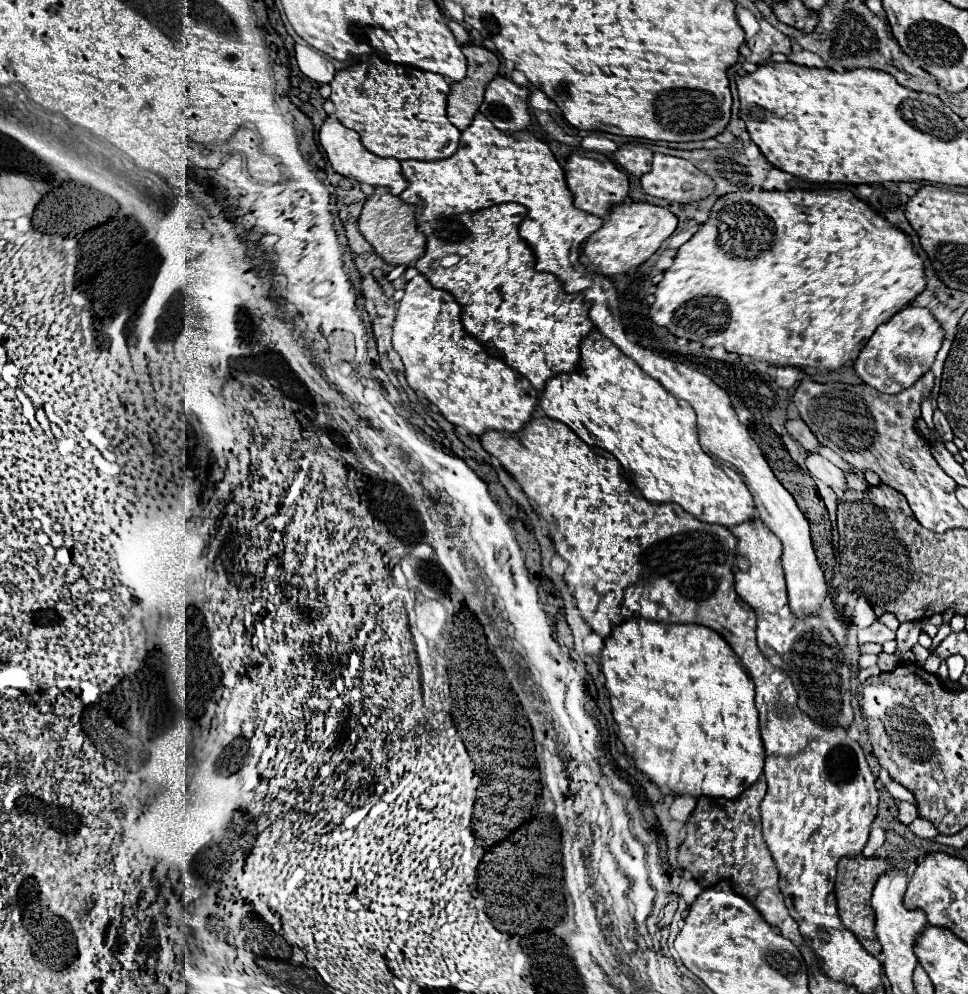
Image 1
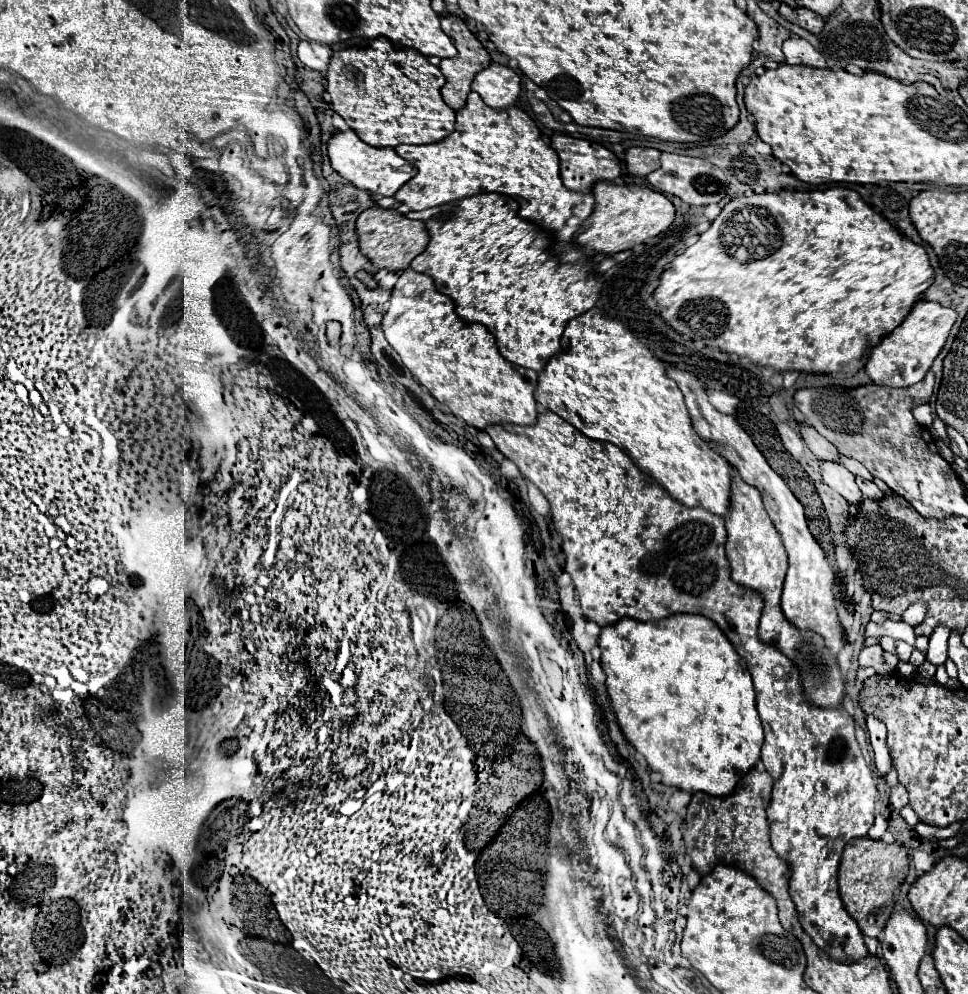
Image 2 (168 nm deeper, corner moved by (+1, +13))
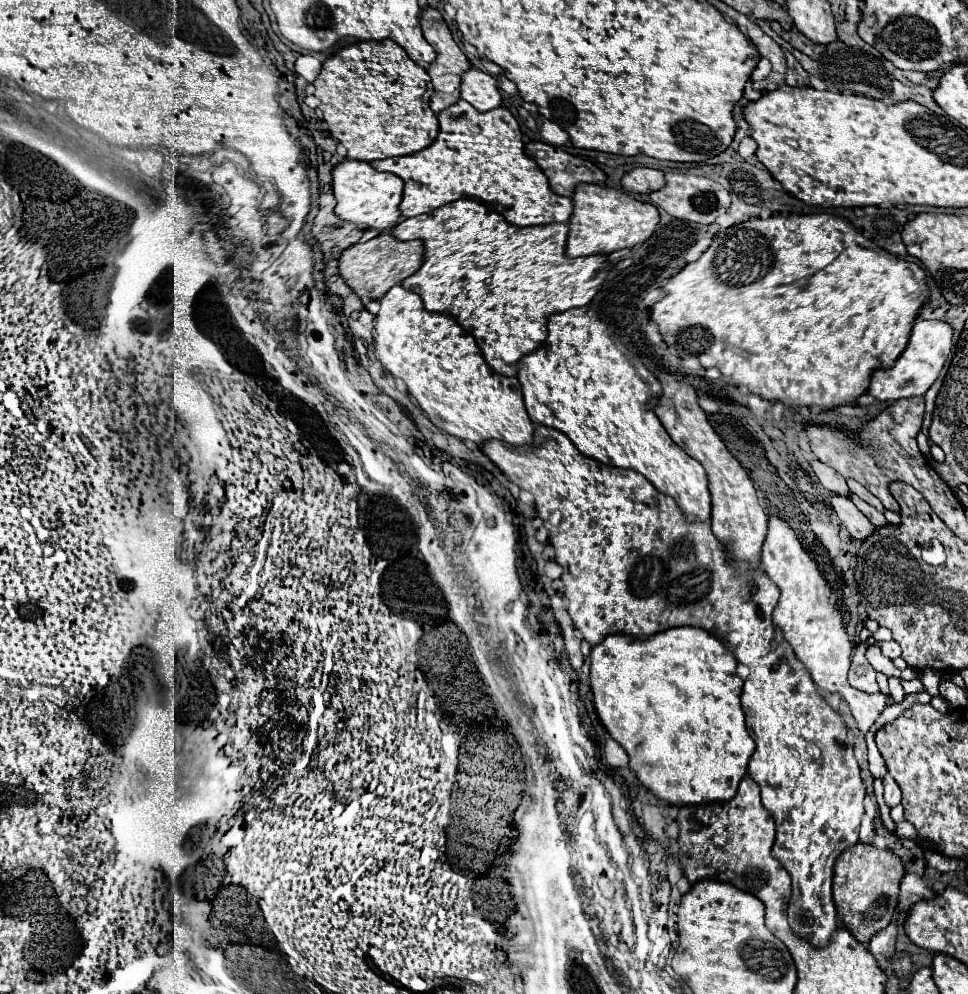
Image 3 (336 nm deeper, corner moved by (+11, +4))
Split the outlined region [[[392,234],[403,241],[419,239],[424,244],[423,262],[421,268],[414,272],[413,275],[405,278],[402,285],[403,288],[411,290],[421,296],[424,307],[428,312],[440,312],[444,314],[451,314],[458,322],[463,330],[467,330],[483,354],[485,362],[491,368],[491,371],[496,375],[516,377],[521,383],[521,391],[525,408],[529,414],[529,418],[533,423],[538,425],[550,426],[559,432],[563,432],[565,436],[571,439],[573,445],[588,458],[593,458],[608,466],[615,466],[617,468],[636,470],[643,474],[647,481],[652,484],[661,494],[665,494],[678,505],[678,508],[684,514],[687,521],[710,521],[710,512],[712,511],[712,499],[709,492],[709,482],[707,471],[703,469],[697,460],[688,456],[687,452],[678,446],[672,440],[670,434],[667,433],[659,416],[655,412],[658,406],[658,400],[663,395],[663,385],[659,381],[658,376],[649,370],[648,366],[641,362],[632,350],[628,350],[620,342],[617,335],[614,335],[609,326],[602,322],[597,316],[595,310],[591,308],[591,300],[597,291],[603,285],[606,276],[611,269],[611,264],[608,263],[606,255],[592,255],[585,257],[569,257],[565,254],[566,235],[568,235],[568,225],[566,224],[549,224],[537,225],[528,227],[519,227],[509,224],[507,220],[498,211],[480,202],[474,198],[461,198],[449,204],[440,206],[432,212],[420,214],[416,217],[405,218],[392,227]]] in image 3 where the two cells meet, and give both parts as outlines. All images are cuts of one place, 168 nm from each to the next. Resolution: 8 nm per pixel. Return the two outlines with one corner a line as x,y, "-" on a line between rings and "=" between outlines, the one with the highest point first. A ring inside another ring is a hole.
461,198
460,200
455,200
455,202
440,206
440,208
437,208
432,212
420,214
416,217
405,218
405,220
396,224
395,227
392,227
392,234
403,241
419,239
424,244
421,268
419,268
417,272
414,272
413,275
403,280
403,288
411,290
418,294
418,296
421,296
424,307
428,312
451,314
451,316
455,318
455,321
458,322
459,326
461,326
463,330
467,330
467,332
475,338
475,342
479,345
485,362
487,362
491,371
496,375
502,376
517,377
517,365
519,365
520,358
537,350
537,348
545,342
545,339
547,339
547,323
549,323
549,317
559,312
590,305
591,300
597,295
597,291
600,290
601,285
603,285
603,282
606,280
606,276
611,269
611,264
608,263
606,255
569,257
565,254
568,225
549,224
528,227
513,226
513,224
509,224
501,214
498,214
498,211
495,208
474,198
=
591,305
553,314
549,317
547,329
545,342
531,354
520,358
517,365
516,378
521,383
523,401
531,421
563,432
588,458
643,474
661,494
675,500
687,521
710,521
712,499
707,471
672,440
655,412
663,395
663,385
658,376
620,342

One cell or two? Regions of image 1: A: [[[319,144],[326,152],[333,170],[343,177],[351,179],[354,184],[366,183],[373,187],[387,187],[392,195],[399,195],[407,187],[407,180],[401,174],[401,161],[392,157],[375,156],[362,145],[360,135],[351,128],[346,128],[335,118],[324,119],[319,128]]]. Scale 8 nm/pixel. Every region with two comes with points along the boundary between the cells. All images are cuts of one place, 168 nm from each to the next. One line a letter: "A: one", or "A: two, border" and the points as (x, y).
A: one

